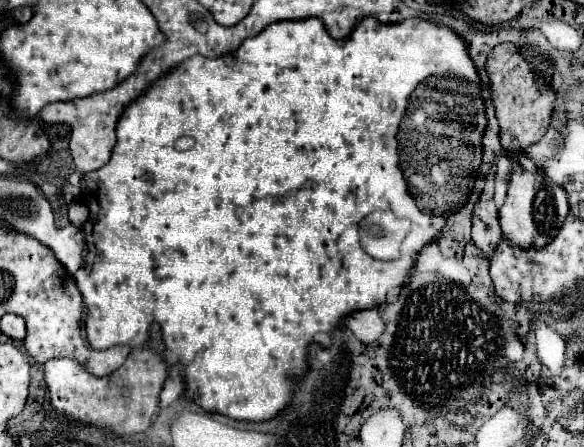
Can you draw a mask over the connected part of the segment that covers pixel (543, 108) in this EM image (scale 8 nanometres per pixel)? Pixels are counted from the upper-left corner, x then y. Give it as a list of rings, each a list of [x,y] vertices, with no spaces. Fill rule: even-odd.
[[[514,43],[494,47],[488,55],[486,67],[490,73],[492,99],[496,105],[496,117],[500,121],[500,143],[504,147],[504,153],[520,151],[538,143],[550,127],[550,117],[554,109],[556,93],[552,91],[550,83],[530,69]]]

